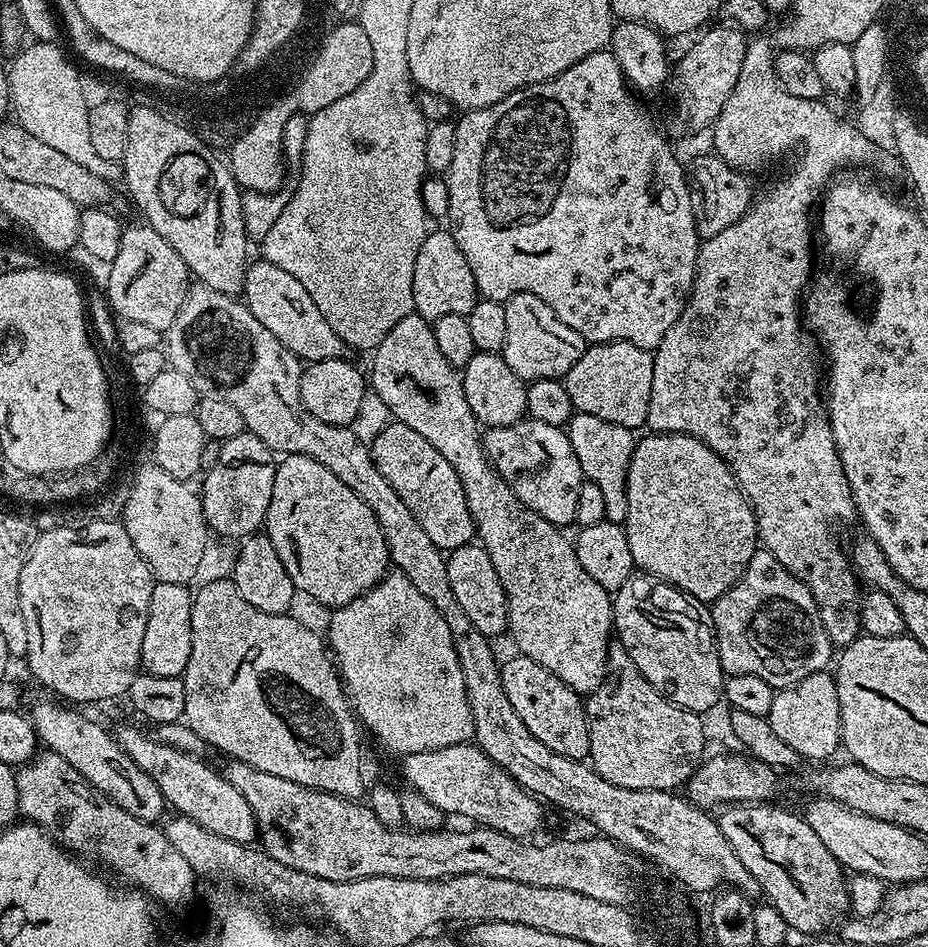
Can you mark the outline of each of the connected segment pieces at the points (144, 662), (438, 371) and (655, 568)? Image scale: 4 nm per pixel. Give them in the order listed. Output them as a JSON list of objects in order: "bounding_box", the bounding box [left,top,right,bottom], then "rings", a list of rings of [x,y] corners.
[{"bounding_box":[140,582,193,678],"rings":[[[156,582],[152,585],[146,634],[142,634],[140,663],[144,672],[158,674],[158,678],[183,677],[186,662],[190,662],[190,610],[192,609],[193,589],[178,582]]]},{"bounding_box":[371,314,614,694],"rings":[[[415,314],[402,318],[402,322],[395,324],[384,335],[371,356],[371,391],[373,388],[377,398],[392,411],[393,421],[410,426],[410,430],[418,430],[418,434],[422,434],[422,438],[426,438],[426,442],[430,442],[430,446],[434,446],[434,450],[438,450],[438,454],[454,466],[466,490],[466,504],[470,506],[479,543],[486,554],[490,554],[490,562],[494,562],[494,570],[498,570],[498,582],[502,582],[502,590],[506,594],[508,632],[520,647],[517,648],[519,655],[538,662],[538,666],[550,670],[550,674],[566,682],[566,686],[576,692],[587,694],[595,691],[608,674],[608,650],[614,640],[613,597],[605,588],[598,586],[586,570],[582,570],[573,541],[569,537],[567,540],[557,525],[546,522],[546,518],[525,508],[498,470],[494,470],[484,452],[481,425],[470,410],[470,402],[466,402],[461,373],[446,362],[446,358],[442,358],[442,350],[438,350],[438,342],[434,342],[432,324]]]},{"bounding_box":[622,432,758,602],"rings":[[[652,432],[648,436],[640,436],[636,441],[636,449],[632,451],[630,466],[628,467],[628,513],[622,525],[626,534],[626,542],[630,542],[630,554],[633,565],[641,573],[654,576],[657,580],[664,580],[673,584],[681,592],[692,597],[697,602],[711,602],[724,593],[728,587],[744,573],[745,566],[750,558],[758,551],[758,537],[756,535],[756,519],[752,513],[752,506],[748,503],[748,497],[738,486],[734,474],[728,469],[727,464],[710,446],[698,442],[698,438],[686,434],[674,434],[673,432]]]}]

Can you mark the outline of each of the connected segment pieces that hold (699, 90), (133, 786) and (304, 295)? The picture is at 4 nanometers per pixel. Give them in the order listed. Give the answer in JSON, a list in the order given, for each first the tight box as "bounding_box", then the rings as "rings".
[{"bounding_box":[671,27,748,129],"rings":[[[709,27],[701,31],[695,37],[697,40],[689,46],[688,53],[677,64],[675,61],[671,69],[672,100],[676,103],[672,116],[684,128],[707,129],[715,124],[722,106],[726,106],[726,98],[730,98],[730,90],[734,90],[738,83],[738,74],[742,71],[742,58],[746,58],[748,40],[739,28],[723,27]]]},{"bounding_box":[30,700,166,821],"rings":[[[52,700],[38,701],[30,711],[37,741],[47,751],[62,754],[62,758],[66,758],[66,762],[70,762],[70,766],[74,766],[74,770],[78,770],[78,774],[90,782],[90,786],[94,786],[110,802],[122,806],[122,810],[134,814],[134,818],[159,821],[159,816],[166,812],[166,805],[162,790],[158,790],[154,778],[150,778],[150,774],[142,774],[141,768],[126,754],[126,750],[122,750],[115,735],[107,732],[98,721],[75,712],[80,710],[67,703]]]},{"bounding_box":[242,258,345,362],"rings":[[[263,258],[253,259],[246,270],[242,299],[250,314],[254,314],[254,318],[258,318],[258,322],[262,322],[262,326],[266,326],[266,330],[270,330],[270,334],[274,334],[274,338],[278,338],[278,342],[282,342],[282,346],[286,346],[286,350],[290,350],[290,354],[294,354],[297,361],[311,362],[326,358],[341,358],[345,355],[344,340],[338,338],[338,334],[334,334],[334,326],[330,326],[322,310],[314,306],[314,298],[310,298],[306,286],[302,286],[302,282],[294,278],[294,274],[282,270],[282,266],[274,266],[274,262]]]}]

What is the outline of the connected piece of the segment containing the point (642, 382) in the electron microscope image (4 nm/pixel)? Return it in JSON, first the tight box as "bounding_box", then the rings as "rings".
{"bounding_box":[563,342,654,430],"rings":[[[610,342],[585,347],[582,358],[570,366],[563,378],[570,402],[577,412],[594,414],[618,426],[633,430],[642,429],[648,423],[650,410],[650,386],[654,386],[653,353],[630,342]]]}

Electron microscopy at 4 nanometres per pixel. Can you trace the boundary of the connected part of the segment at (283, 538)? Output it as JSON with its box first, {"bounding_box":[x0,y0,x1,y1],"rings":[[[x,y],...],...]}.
{"bounding_box":[263,456,389,610],"rings":[[[284,456],[277,463],[276,473],[274,474],[274,494],[270,494],[270,506],[263,527],[266,529],[266,535],[270,538],[270,542],[274,542],[274,550],[278,550],[278,558],[282,558],[282,566],[286,566],[286,574],[290,574],[296,591],[311,594],[314,598],[318,598],[318,602],[322,602],[330,610],[342,608],[350,602],[354,602],[354,598],[369,592],[379,580],[384,579],[389,571],[388,547],[384,541],[382,530],[376,521],[376,515],[372,513],[370,506],[366,506],[366,502],[362,498],[358,498],[358,494],[354,494],[354,490],[350,490],[350,486],[346,486],[342,482],[342,478],[334,478],[334,474],[330,474],[330,470],[326,470],[326,466],[322,466],[322,462],[314,462],[314,458],[309,456]]]}

